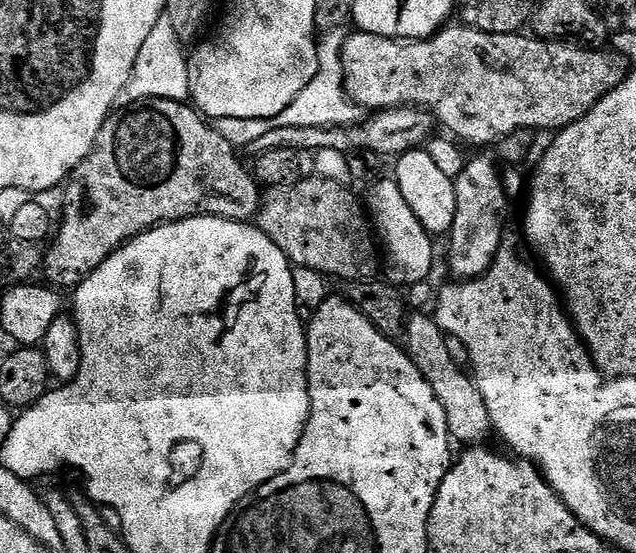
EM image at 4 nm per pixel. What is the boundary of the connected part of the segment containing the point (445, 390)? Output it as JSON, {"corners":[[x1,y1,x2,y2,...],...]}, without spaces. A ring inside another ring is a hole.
{"corners":[[417,313,408,318,403,330,403,353,408,364,419,367,419,375,431,383,431,391,435,391,435,399,439,399,443,407,443,415,447,415,449,436,454,442,462,441,462,446,477,447,491,437,493,424,491,415,487,415,487,407,483,403,483,395,479,395,477,383,462,366,451,359,447,352,447,334,438,327,432,316,424,317]]}

